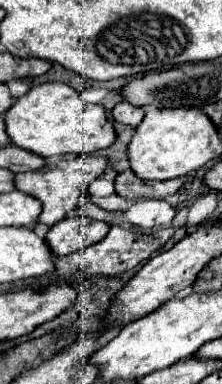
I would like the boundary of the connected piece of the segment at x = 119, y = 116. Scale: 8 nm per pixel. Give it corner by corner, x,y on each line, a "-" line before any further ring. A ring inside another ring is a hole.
122,101
114,107
112,111
114,119
120,121
120,123
126,123
126,125
132,125
132,127
138,127
142,117
144,117
144,109
136,109
132,105
128,105
128,101

